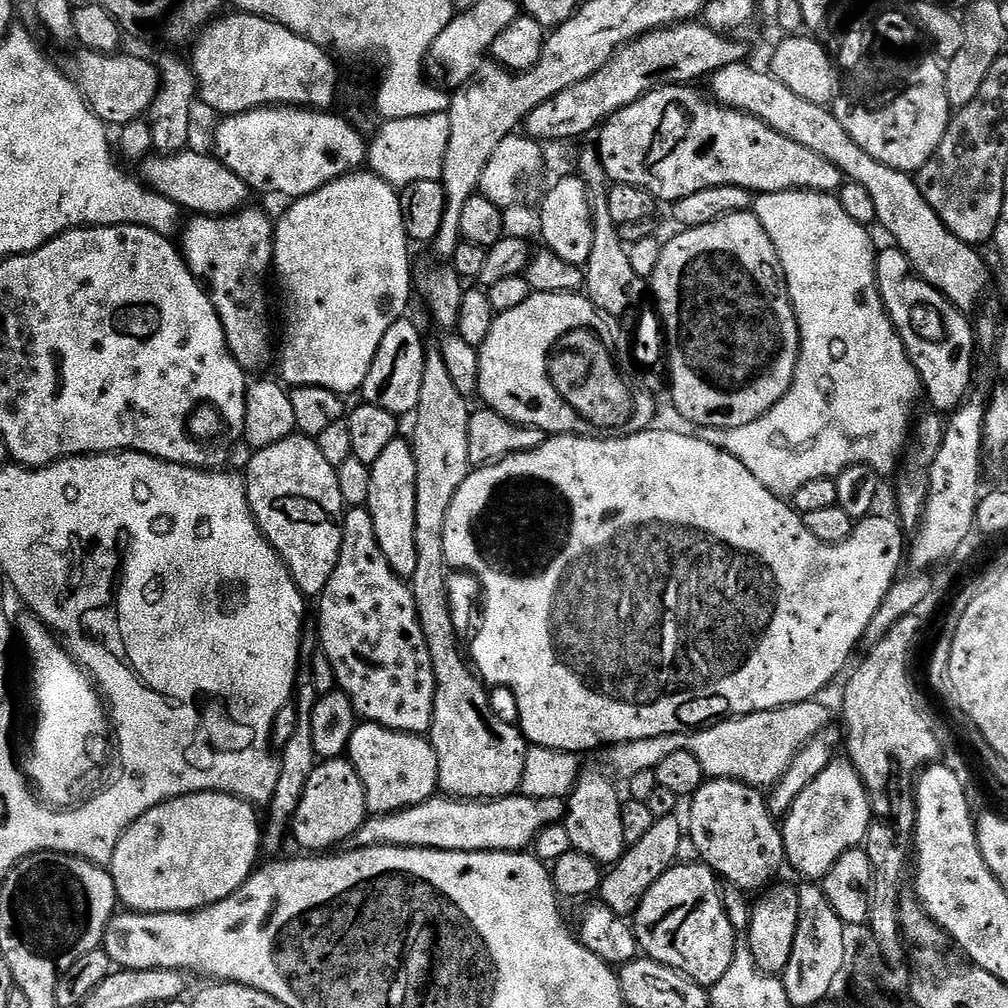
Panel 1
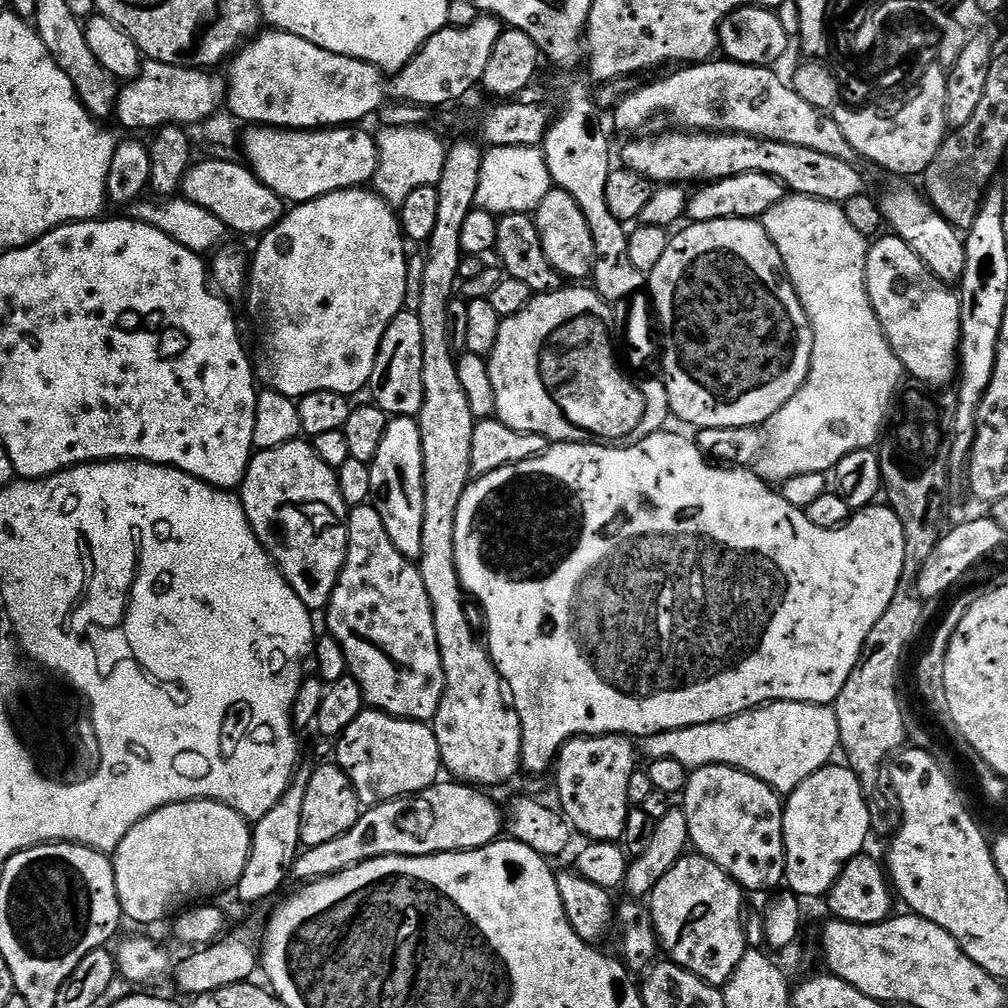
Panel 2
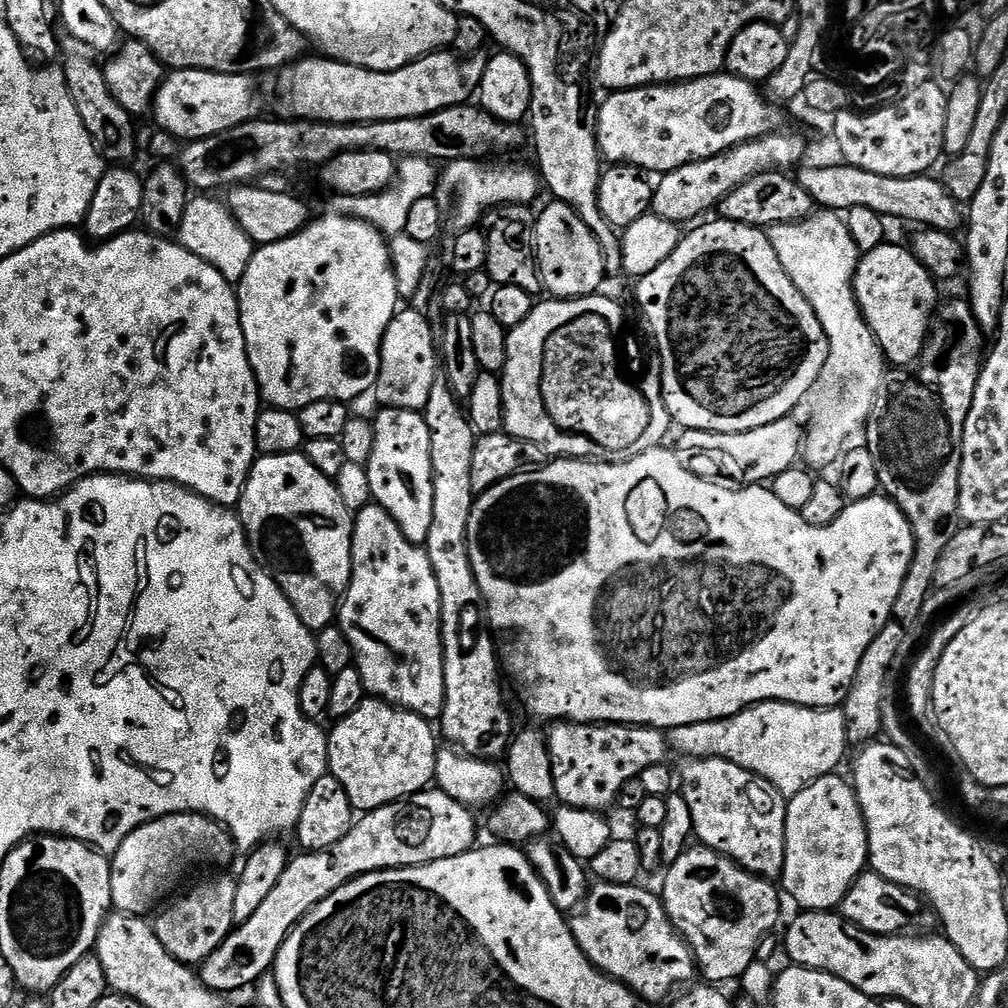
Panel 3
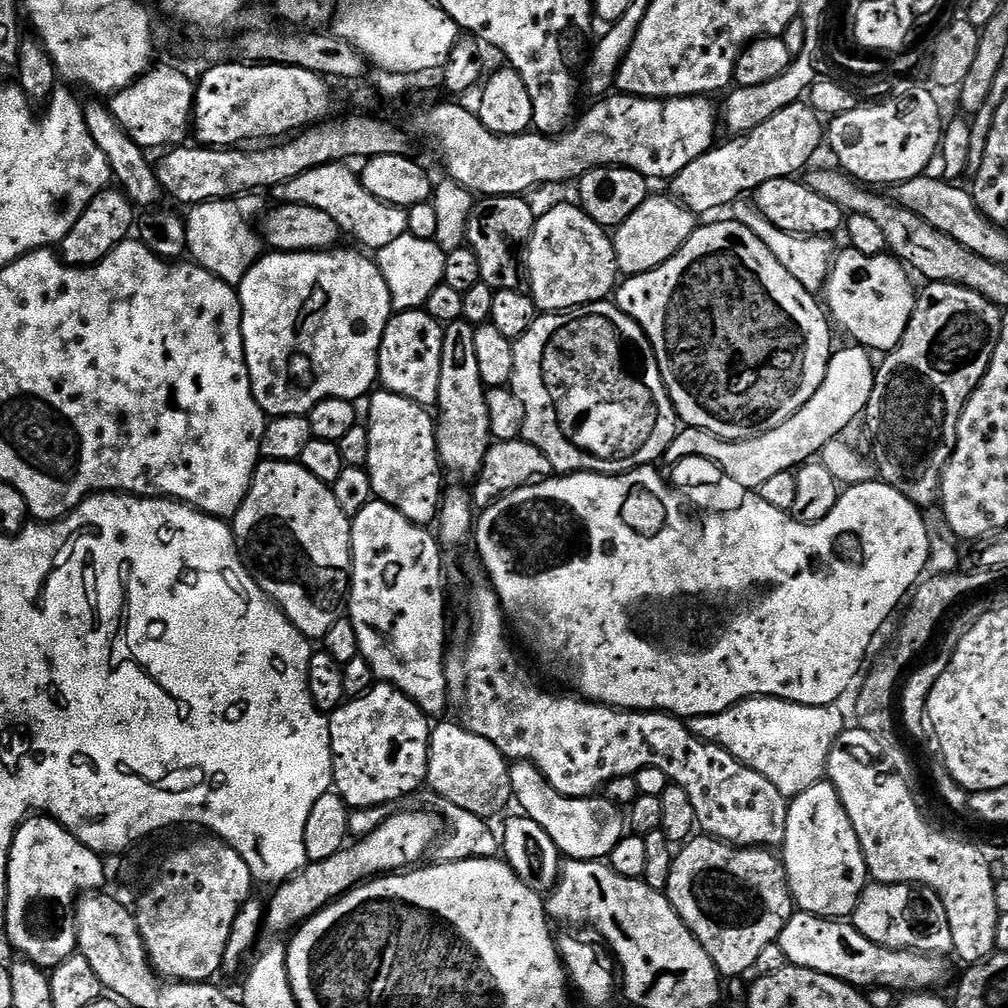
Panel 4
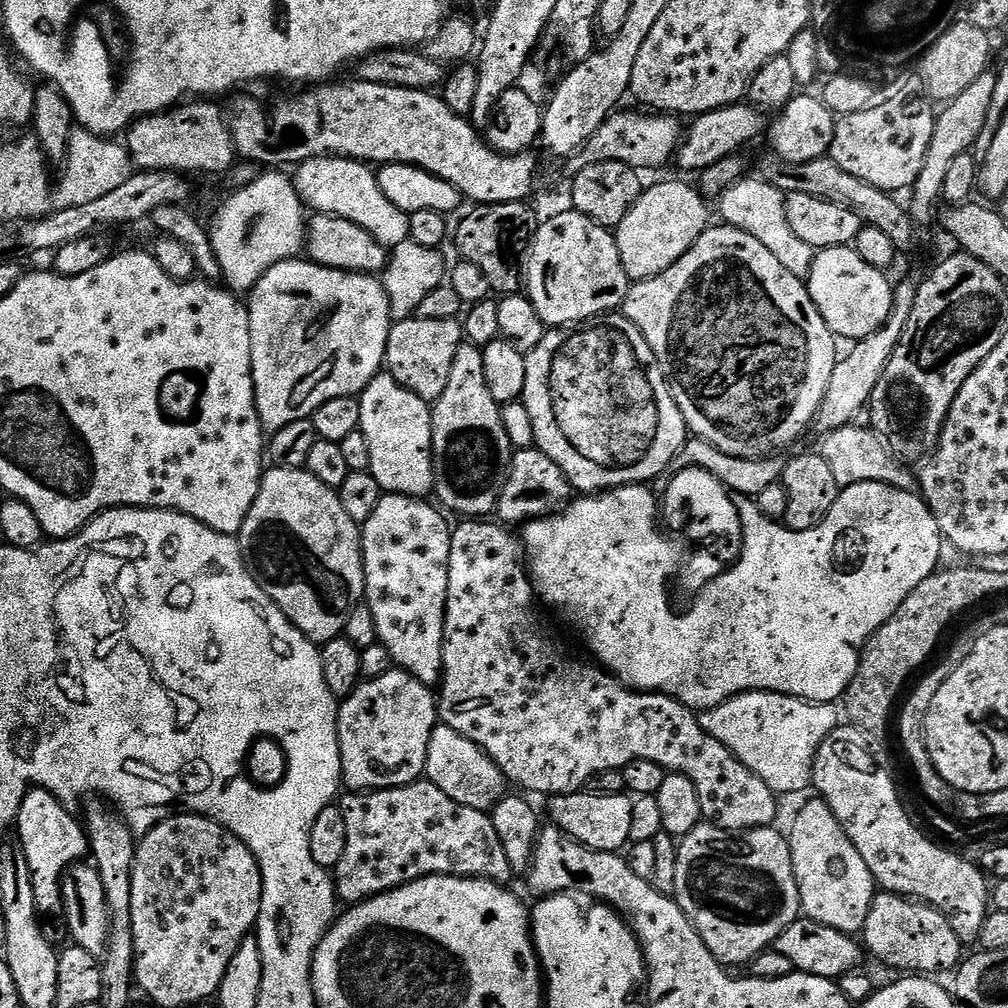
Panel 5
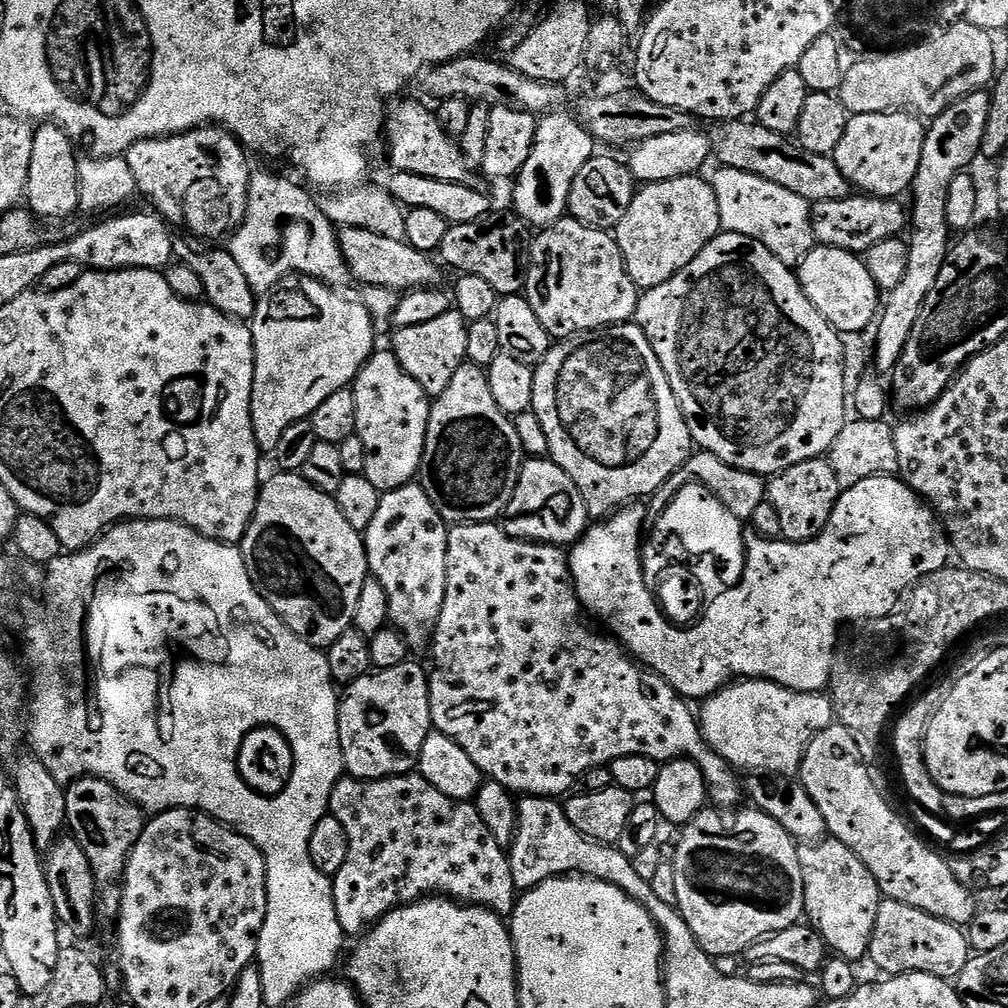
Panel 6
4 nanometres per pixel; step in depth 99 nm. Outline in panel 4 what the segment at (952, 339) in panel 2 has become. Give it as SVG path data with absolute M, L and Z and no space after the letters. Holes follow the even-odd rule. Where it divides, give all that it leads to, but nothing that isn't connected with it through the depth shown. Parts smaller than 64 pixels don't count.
M851 246L845 247L845 252L835 257L828 283L822 292L822 300L826 311L834 321L835 327L840 328L848 336L853 336L855 343L861 348L871 350L873 353L887 354L898 346L902 334L906 334L906 326L912 317L916 305L917 289L912 289L913 277L909 269L901 264L895 256L885 254L882 256L867 256L856 252Z

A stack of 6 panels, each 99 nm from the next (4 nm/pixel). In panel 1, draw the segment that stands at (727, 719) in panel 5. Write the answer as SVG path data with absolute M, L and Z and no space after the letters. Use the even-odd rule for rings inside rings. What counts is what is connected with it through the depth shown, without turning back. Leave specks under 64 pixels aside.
M820 702L793 704L787 708L771 708L768 712L752 712L749 716L725 718L711 726L689 731L687 734L675 732L669 736L655 736L641 740L628 740L625 744L613 744L609 751L612 753L608 756L609 762L612 763L613 769L611 768L611 771L617 777L620 775L621 781L627 782L641 770L655 770L658 762L662 762L662 758L667 758L669 754L675 754L678 750L686 750L690 754L694 754L694 758L698 758L698 762L702 762L705 777L713 780L741 780L743 784L768 790L777 780L782 778L782 774L788 769L792 759L799 754L801 748L829 723L827 706L816 703Z

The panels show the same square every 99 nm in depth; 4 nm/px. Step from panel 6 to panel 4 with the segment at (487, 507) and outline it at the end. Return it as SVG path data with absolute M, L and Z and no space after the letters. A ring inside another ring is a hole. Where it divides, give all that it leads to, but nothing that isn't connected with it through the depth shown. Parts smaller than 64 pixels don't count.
M461 318L449 323L442 338L442 378L438 382L436 404L441 408L436 424L436 452L441 465L457 476L457 481L472 482L479 476L488 447L493 444L490 410L486 410L486 389L478 374L474 347L476 328Z

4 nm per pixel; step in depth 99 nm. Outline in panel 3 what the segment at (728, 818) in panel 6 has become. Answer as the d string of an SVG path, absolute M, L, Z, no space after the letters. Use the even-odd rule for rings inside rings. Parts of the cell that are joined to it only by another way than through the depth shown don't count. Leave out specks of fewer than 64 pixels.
M703 846L689 847L675 862L667 865L663 876L664 908L680 937L692 949L699 975L704 975L708 979L705 981L716 986L724 986L727 980L739 981L745 970L757 963L756 951L760 948L760 939L780 920L781 889L773 881L740 868L729 856L723 856Z

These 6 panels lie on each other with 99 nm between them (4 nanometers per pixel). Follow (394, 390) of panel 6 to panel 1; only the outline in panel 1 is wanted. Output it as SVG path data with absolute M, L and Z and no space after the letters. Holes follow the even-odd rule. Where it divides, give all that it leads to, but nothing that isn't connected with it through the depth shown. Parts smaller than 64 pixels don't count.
M404 438L390 442L390 446L386 446L386 451L378 458L378 462L374 462L370 467L370 498L366 507L372 515L378 546L382 546L382 554L386 554L390 566L401 578L411 578L418 566L418 546L414 546L416 467L411 443Z

